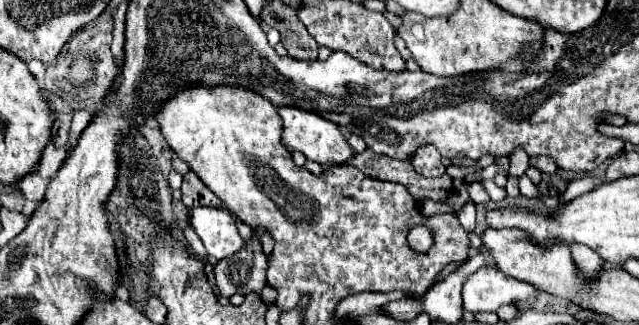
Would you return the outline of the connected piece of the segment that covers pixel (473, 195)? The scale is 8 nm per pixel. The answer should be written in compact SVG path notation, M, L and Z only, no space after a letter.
M468 183L468 193L470 193L470 199L474 201L474 203L488 203L490 201L490 197L488 197L488 193L484 191L484 187L480 185L480 183Z

